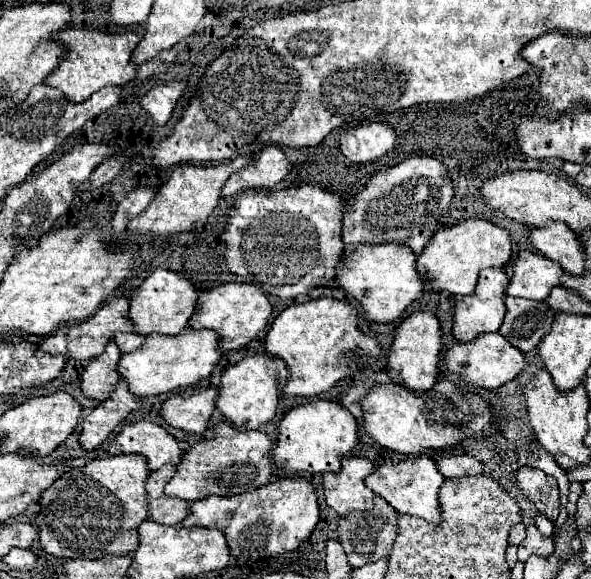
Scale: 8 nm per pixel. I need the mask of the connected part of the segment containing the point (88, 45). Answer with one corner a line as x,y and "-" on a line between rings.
61,29
53,39
57,39
67,53
57,69
47,75
45,85
63,91
71,103
81,103
107,85
125,85
135,77
135,65
129,57
139,43
139,37
133,31
105,35
95,29

